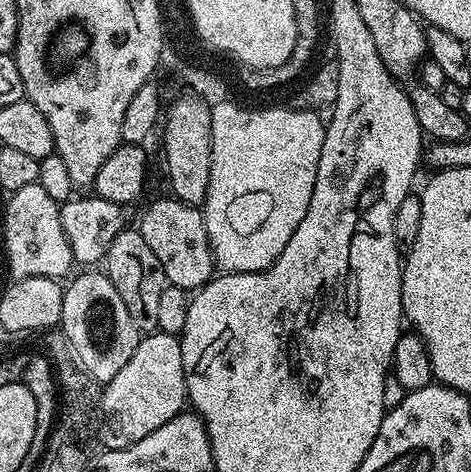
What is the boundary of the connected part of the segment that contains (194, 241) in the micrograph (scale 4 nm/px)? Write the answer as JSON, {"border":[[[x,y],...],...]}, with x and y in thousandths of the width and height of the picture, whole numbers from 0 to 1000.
{"border":[[[348,415],[325,428],[299,453],[295,485],[304,508],[312,508],[321,534],[350,578],[350,595],[361,606],[378,606],[395,619],[416,619],[454,587],[456,557],[439,508],[435,456],[416,436],[382,428],[378,419]]]}

